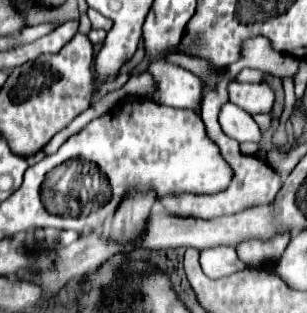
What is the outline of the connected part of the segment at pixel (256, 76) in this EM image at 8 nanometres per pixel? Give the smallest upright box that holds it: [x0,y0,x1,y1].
[236,69,262,83]

